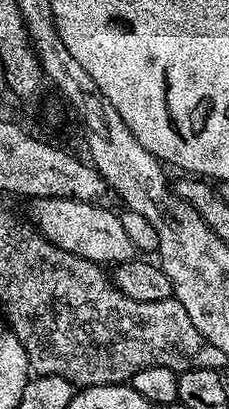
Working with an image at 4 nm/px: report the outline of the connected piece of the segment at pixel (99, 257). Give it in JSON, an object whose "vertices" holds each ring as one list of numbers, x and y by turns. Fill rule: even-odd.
{"vertices":[[70,198,33,199,29,204,32,205,29,206,28,212,26,211,26,216,32,227,41,236,54,242,54,246,70,254,81,256,101,266,115,266,137,255,136,247,127,237,119,215,112,208]]}

